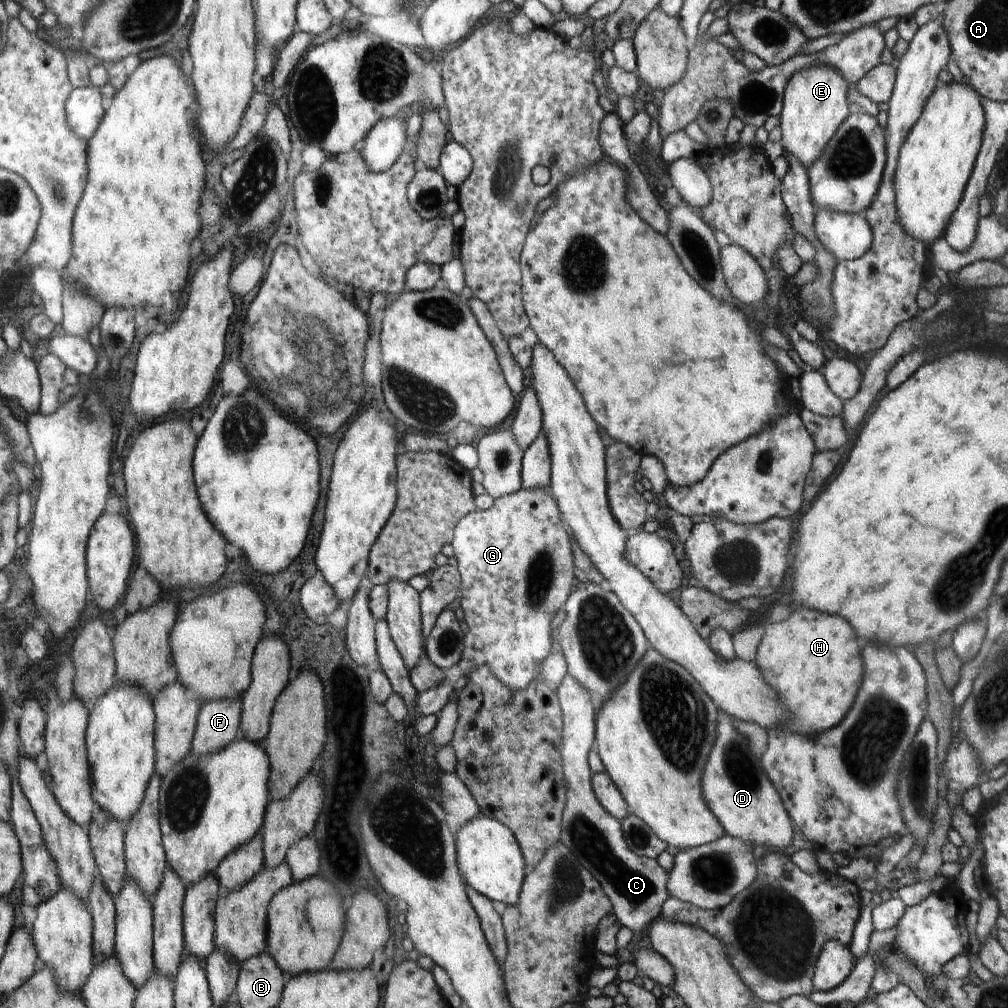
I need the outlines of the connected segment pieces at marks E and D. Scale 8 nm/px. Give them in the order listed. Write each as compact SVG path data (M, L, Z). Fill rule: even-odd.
M812 64L792 74L786 84L780 115L780 143L788 156L796 156L806 170L820 160L826 144L835 136L840 124L849 116L848 88L844 76L828 64Z
M720 714L716 726L716 742L702 776L702 794L727 835L781 853L792 843L792 820L779 793L768 779L761 758L752 754L746 738L734 728L732 717L726 714Z

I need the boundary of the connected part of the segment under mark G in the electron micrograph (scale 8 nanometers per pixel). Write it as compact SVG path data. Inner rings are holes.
M522 488L518 492L513 494L504 494L504 496L498 496L493 500L492 506L487 510L474 510L474 512L468 512L467 516L464 516L461 520L458 520L456 527L453 531L452 547L454 547L454 557L458 561L458 572L461 577L461 592L462 608L460 610L460 617L468 625L468 632L465 632L464 650L459 661L459 666L462 669L464 675L468 675L474 668L480 666L486 666L492 674L496 674L496 678L506 684L510 688L510 692L516 692L516 690L524 690L532 680L540 680L540 674L542 674L542 664L546 660L546 656L551 654L555 649L554 630L551 626L552 620L556 613L563 609L566 600L572 591L574 584L574 558L573 550L569 538L568 529L563 526L560 518L562 514L556 505L556 501L551 496L549 489L544 488Z

